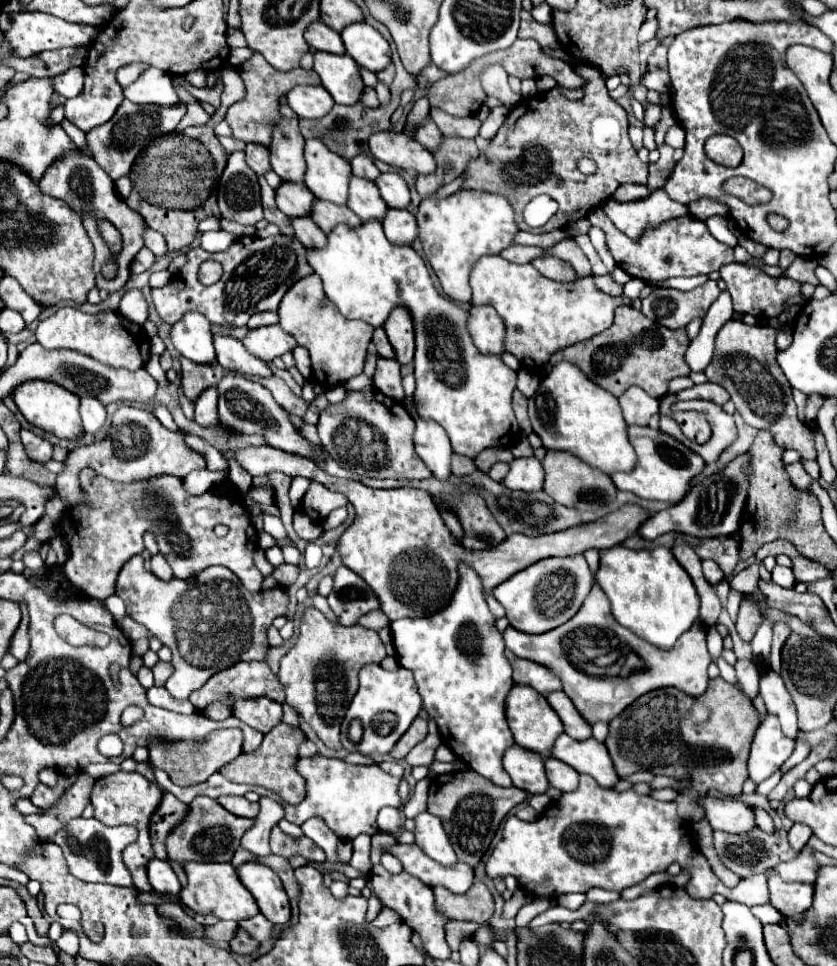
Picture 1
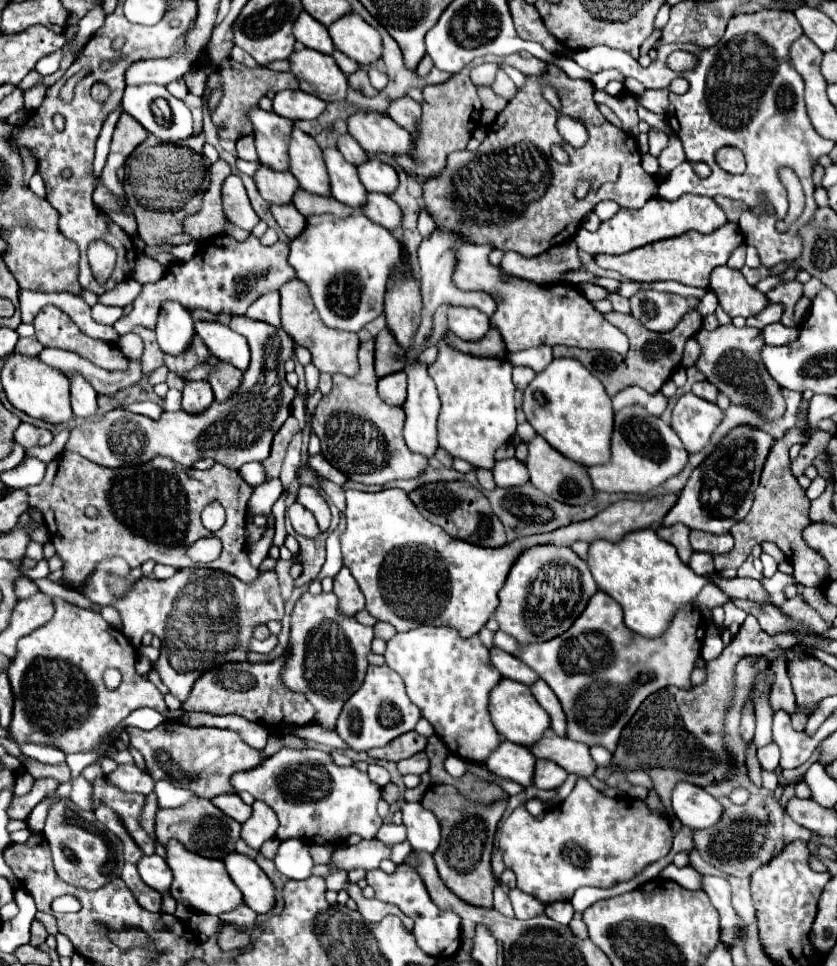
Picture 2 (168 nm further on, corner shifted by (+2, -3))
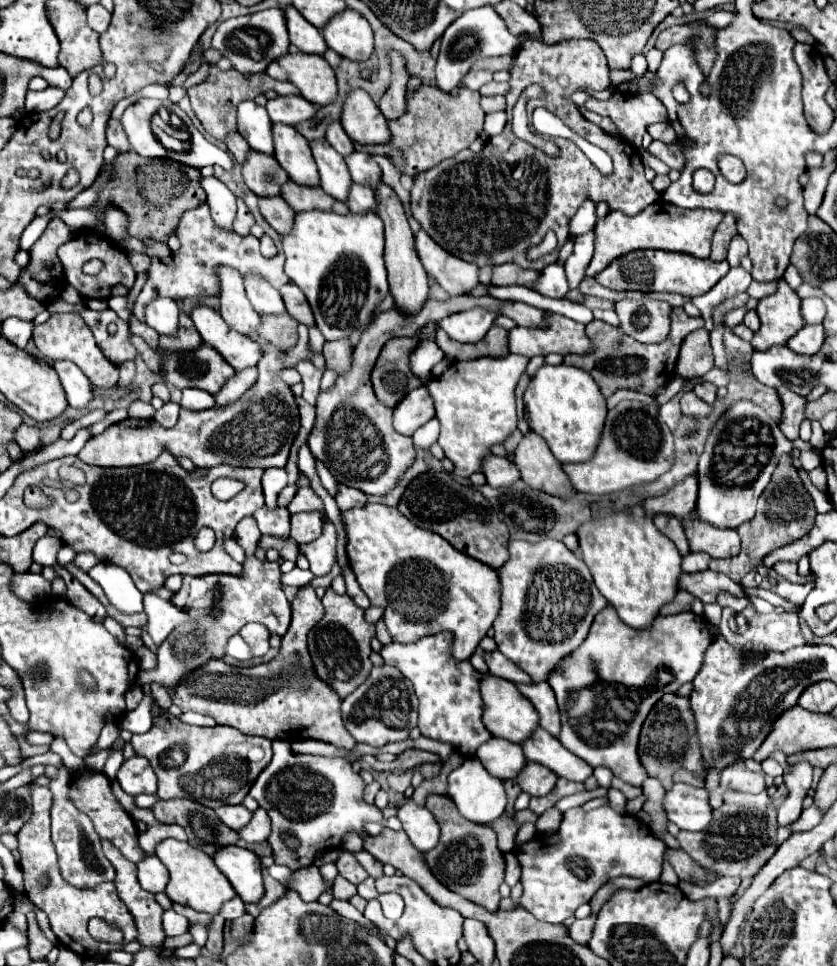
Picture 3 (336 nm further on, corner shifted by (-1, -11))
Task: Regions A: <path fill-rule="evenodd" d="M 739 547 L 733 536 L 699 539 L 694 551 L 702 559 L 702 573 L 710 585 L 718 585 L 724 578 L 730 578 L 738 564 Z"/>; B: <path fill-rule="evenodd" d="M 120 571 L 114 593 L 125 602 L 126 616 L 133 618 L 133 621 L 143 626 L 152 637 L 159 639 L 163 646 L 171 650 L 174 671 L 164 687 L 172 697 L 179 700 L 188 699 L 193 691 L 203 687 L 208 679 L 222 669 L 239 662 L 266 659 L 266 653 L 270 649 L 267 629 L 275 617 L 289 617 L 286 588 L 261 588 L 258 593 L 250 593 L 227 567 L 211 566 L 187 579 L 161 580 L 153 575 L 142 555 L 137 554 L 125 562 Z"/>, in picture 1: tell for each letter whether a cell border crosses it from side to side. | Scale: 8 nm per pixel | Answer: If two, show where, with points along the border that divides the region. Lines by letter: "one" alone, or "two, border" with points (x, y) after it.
A: two, border (702, 560), (704, 558), (711, 558), (721, 569), (724, 577)
B: one

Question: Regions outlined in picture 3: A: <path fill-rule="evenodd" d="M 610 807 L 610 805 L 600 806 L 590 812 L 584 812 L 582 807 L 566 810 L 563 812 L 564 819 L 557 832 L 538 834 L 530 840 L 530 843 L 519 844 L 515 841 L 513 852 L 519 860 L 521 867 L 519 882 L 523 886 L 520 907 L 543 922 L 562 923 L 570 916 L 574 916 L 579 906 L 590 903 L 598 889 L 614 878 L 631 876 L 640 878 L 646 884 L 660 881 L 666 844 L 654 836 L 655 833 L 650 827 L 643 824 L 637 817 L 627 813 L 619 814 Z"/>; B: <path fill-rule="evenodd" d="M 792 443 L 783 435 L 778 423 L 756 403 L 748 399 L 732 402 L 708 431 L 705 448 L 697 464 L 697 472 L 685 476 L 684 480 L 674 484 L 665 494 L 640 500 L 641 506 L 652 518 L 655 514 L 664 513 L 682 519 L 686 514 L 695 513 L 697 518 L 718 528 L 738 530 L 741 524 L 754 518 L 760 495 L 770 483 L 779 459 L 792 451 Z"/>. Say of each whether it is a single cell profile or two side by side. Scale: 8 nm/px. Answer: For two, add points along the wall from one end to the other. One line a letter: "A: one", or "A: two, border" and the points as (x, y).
A: one
B: two, border (697, 472), (698, 489), (693, 512)

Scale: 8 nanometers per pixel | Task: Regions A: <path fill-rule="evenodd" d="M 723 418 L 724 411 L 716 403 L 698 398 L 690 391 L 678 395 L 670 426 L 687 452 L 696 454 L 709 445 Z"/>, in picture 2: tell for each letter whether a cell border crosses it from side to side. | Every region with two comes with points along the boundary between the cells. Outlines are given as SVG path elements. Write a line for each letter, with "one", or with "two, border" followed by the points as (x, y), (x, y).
A: one

